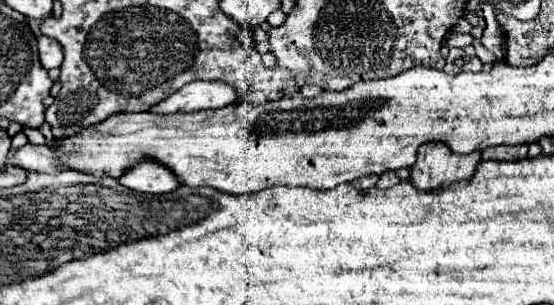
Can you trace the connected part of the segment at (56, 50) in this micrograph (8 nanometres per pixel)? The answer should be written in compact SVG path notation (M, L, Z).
M40 36L38 38L38 54L40 54L40 64L50 70L50 68L58 68L62 64L62 58L64 58L64 52L62 52L62 46L48 38L48 36Z

